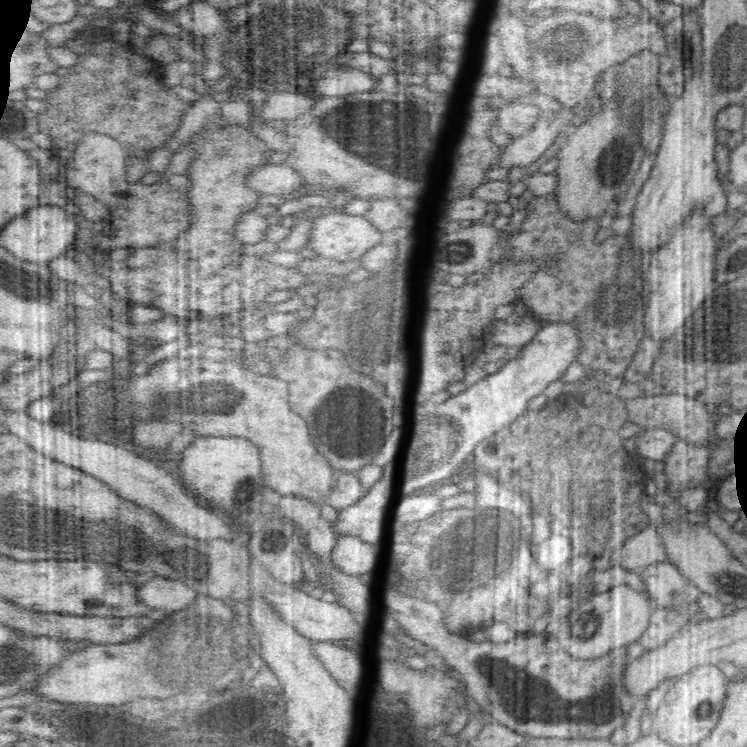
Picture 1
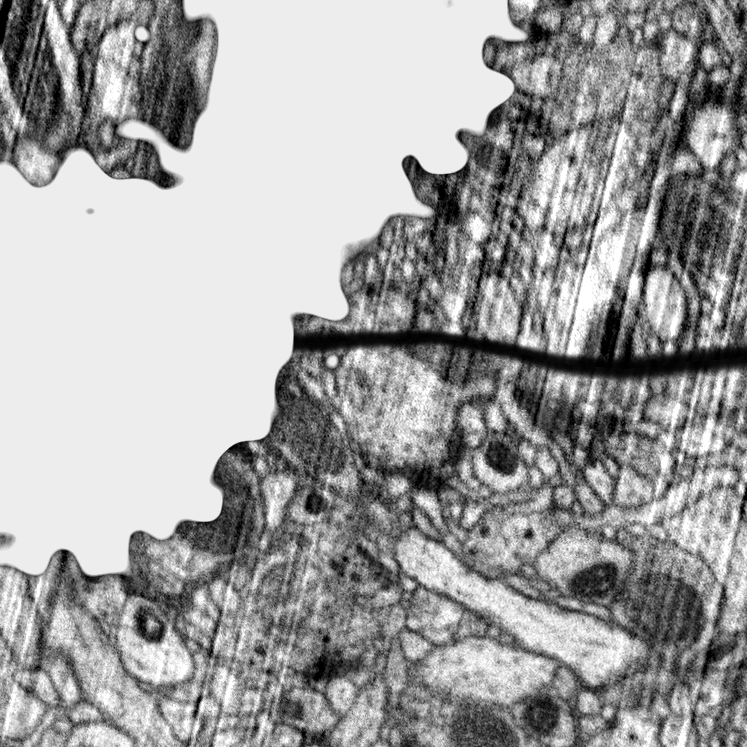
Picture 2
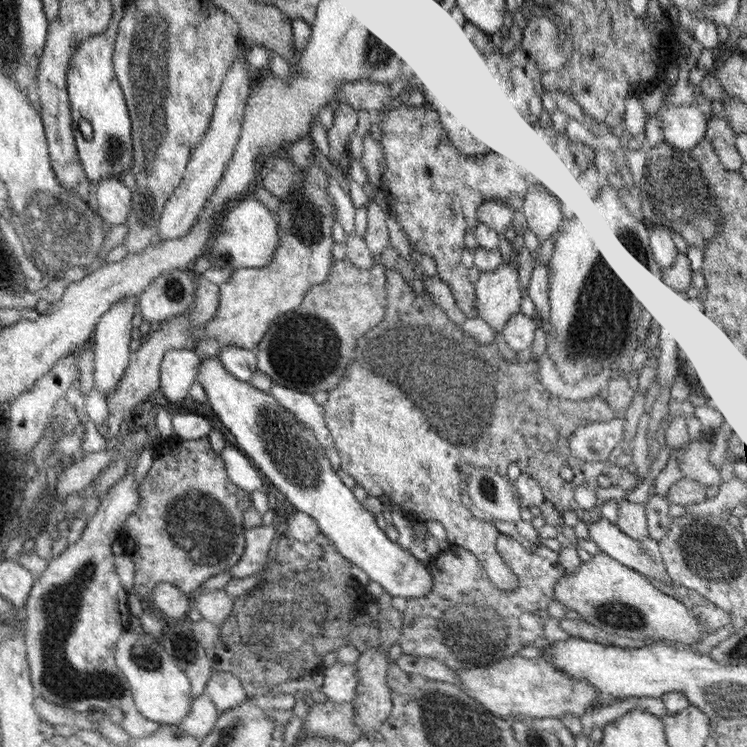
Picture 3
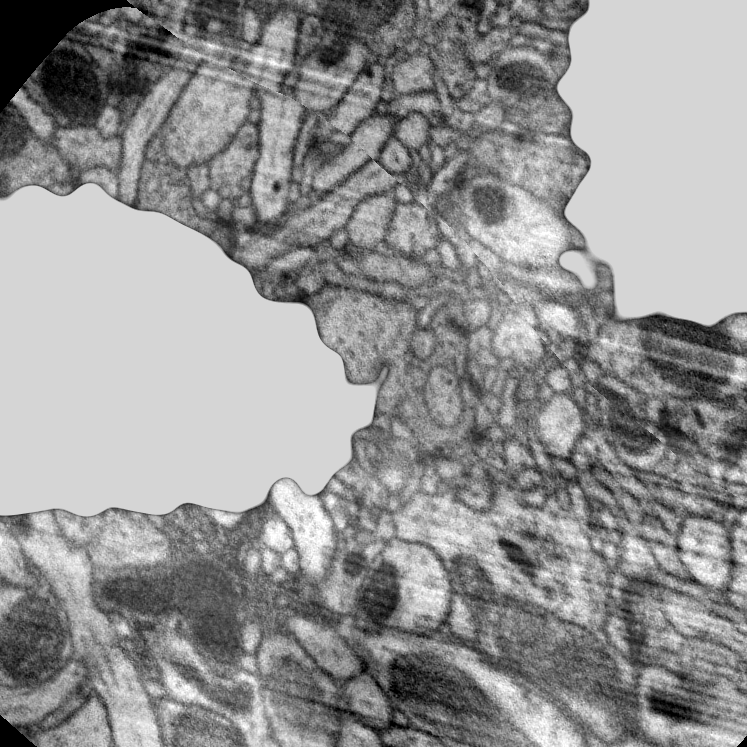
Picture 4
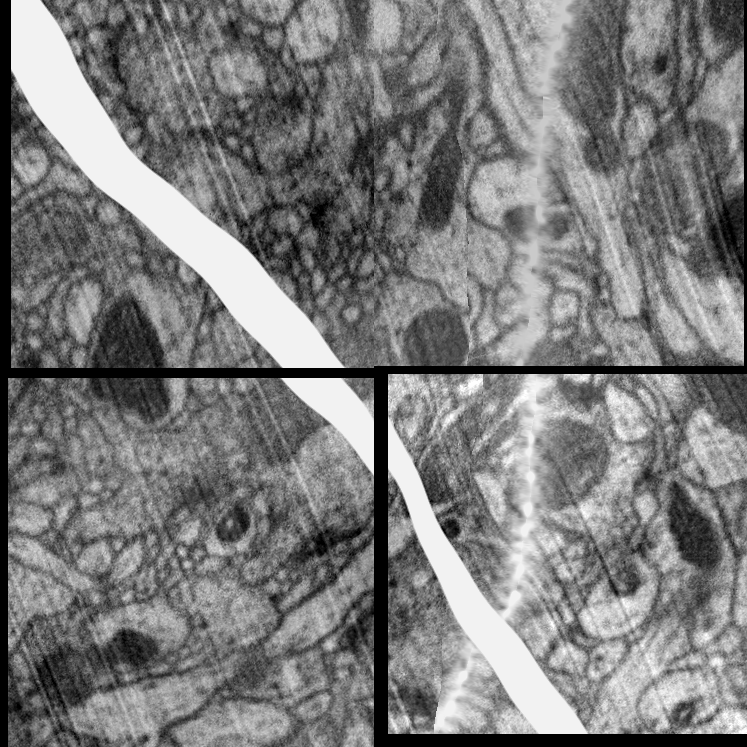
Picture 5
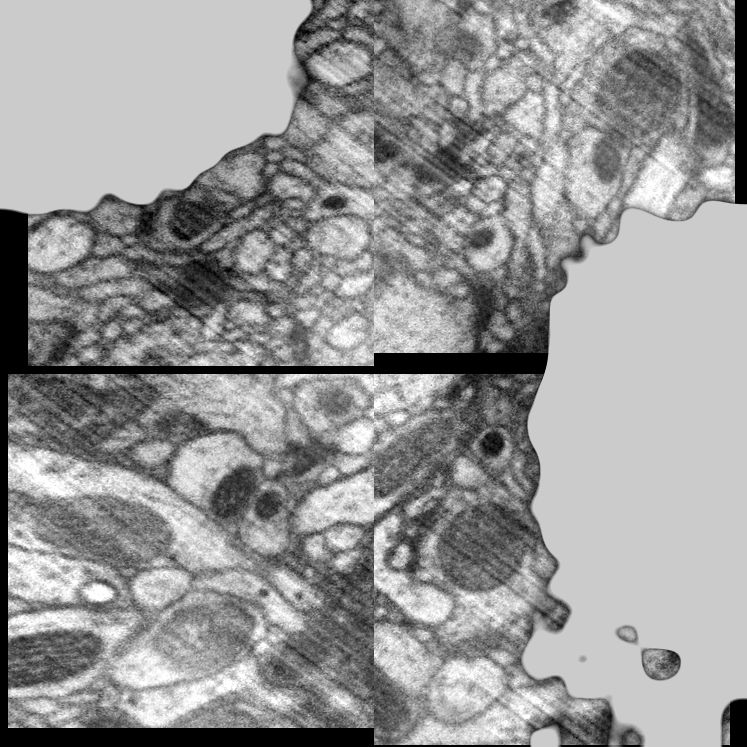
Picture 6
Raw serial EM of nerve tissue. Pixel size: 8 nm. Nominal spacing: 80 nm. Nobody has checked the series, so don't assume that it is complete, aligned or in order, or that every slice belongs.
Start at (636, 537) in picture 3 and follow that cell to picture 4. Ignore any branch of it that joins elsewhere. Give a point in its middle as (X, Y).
(414, 75)

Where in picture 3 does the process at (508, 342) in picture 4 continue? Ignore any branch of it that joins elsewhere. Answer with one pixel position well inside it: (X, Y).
(498, 293)

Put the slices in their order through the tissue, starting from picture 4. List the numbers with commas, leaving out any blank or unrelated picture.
4, 6, 2, 5, 1, 3

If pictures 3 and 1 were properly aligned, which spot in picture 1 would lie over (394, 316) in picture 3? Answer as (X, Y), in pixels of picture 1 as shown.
(334, 332)

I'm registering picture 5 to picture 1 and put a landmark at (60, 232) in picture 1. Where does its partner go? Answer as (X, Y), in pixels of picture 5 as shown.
(307, 49)

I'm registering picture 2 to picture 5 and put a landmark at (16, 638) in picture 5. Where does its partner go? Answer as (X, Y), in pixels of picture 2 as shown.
(720, 572)

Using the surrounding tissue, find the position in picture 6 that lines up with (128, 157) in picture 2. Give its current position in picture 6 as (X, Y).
(121, 574)

